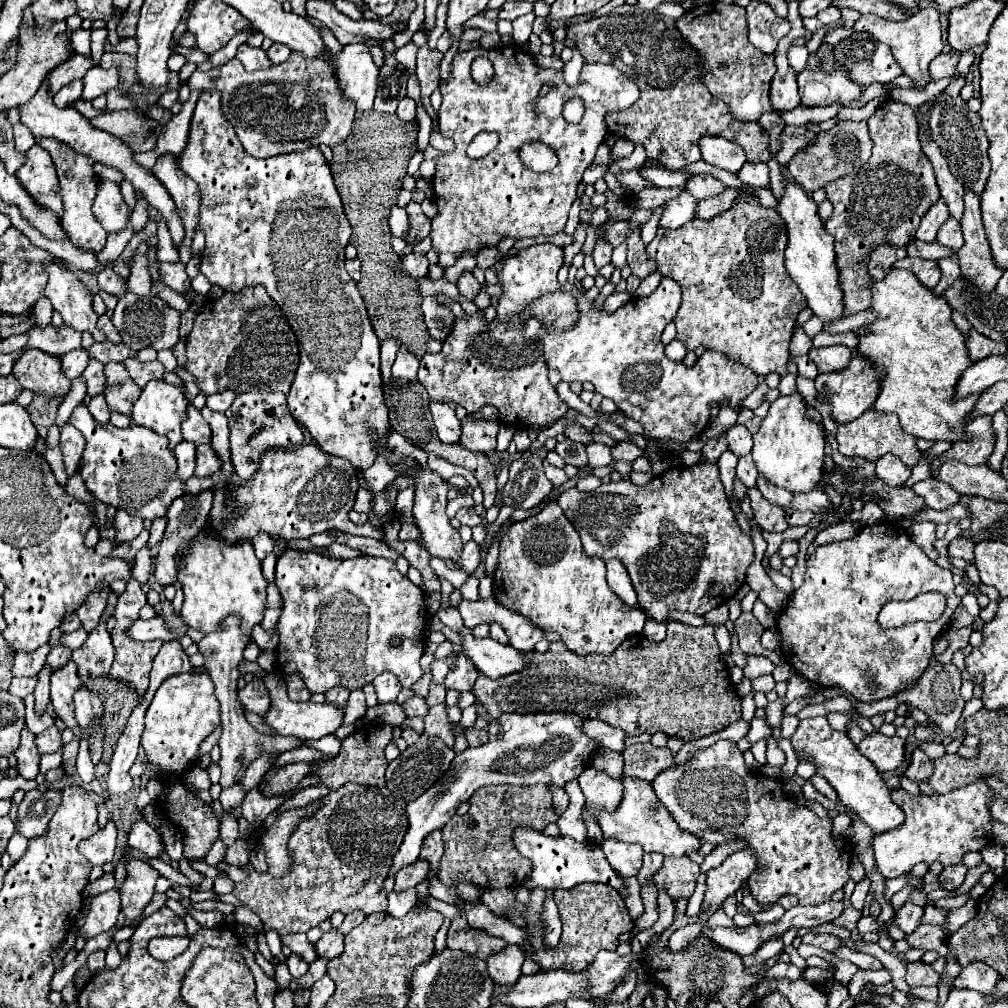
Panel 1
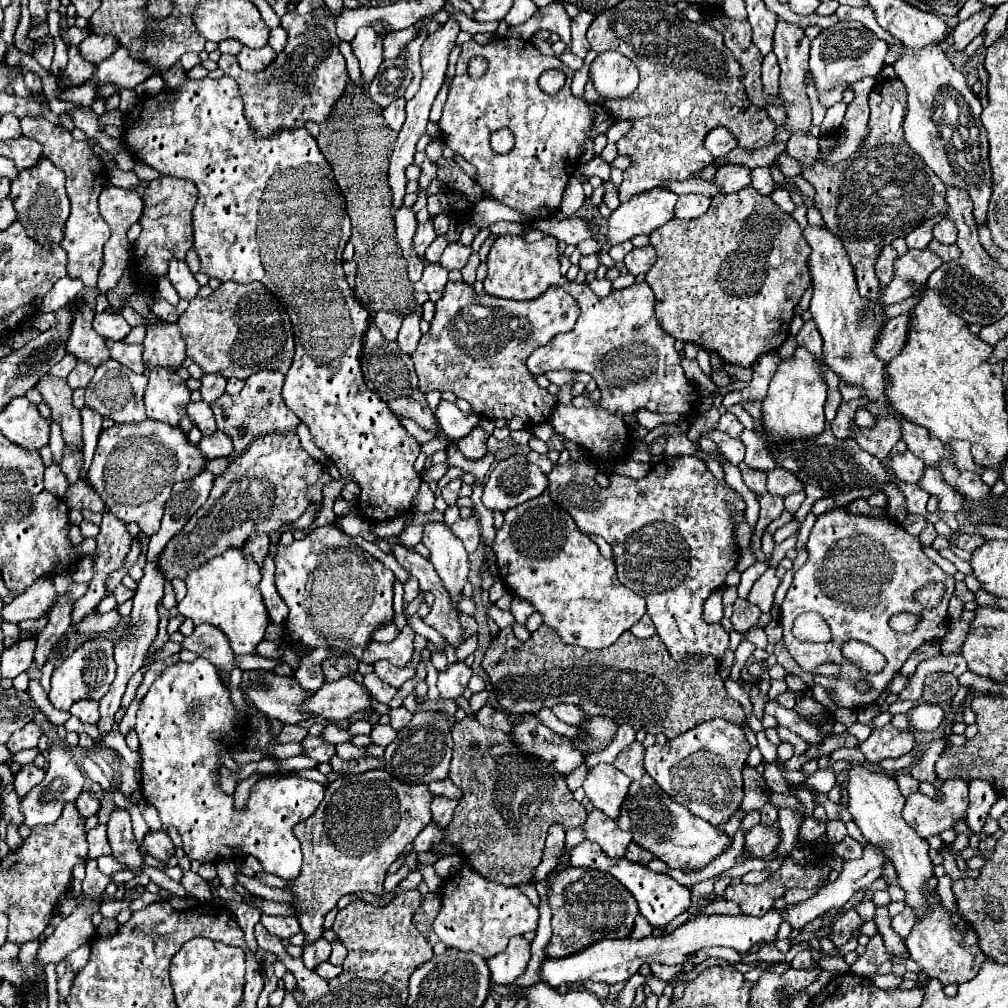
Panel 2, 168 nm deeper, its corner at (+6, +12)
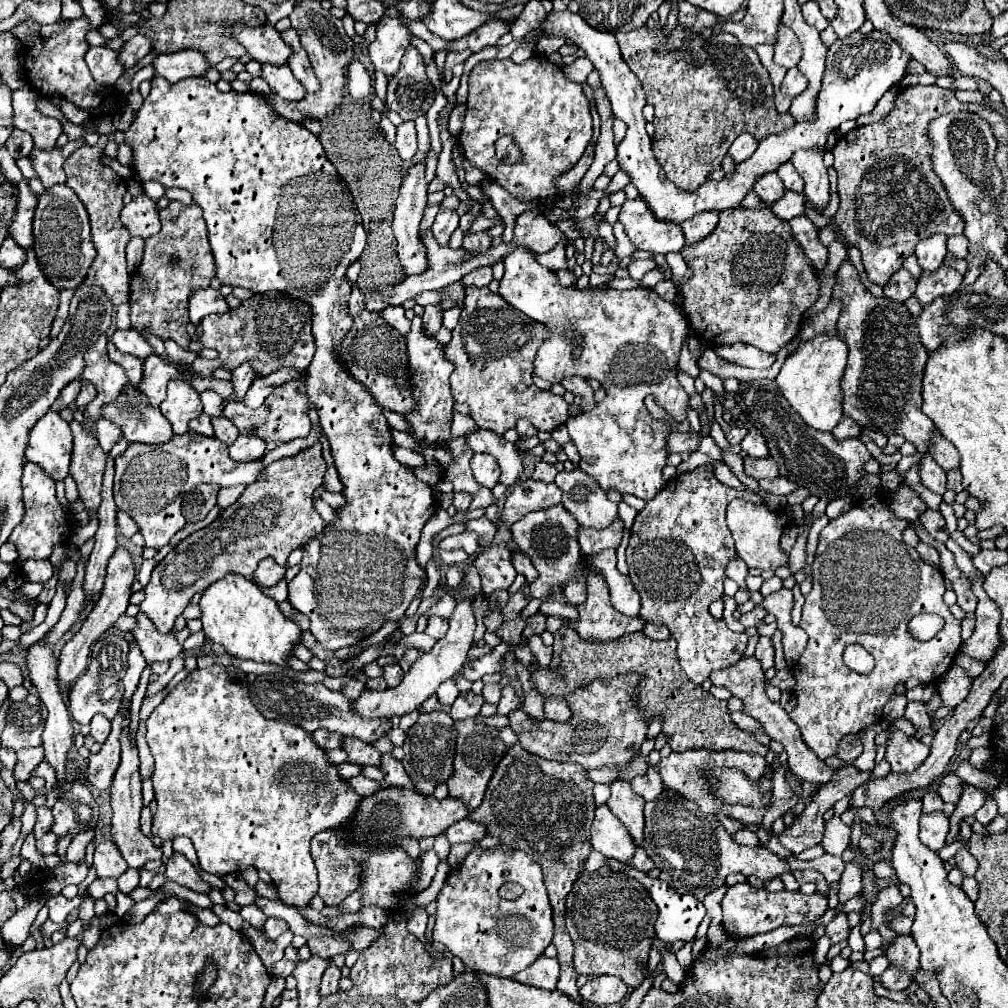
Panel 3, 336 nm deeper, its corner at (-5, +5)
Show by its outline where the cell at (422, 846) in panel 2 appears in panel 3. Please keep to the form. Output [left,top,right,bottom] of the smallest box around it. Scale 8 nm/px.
[442,819,486,845]

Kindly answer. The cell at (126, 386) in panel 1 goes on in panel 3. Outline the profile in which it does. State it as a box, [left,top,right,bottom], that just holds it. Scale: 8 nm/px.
[102,383,174,443]

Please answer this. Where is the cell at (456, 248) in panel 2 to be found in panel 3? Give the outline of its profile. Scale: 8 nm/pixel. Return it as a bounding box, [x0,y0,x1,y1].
[462,231,490,255]

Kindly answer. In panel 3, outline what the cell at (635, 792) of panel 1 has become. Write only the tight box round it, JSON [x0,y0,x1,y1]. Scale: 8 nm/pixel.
[642,791,790,901]

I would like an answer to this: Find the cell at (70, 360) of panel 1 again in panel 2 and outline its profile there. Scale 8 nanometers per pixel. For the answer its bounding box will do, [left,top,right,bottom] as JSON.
[51,354,77,378]

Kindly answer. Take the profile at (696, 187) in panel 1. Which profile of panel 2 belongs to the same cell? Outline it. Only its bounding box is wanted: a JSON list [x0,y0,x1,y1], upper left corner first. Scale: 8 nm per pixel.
[715,164,751,192]

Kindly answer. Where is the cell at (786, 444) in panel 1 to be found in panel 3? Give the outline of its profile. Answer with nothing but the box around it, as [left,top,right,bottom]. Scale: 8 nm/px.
[776,335,846,431]

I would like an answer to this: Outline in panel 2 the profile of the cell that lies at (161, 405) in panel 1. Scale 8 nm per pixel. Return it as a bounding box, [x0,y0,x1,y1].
[145,368,191,426]

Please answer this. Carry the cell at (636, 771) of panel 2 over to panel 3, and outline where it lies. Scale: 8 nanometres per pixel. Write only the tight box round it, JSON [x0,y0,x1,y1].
[630,767,662,801]

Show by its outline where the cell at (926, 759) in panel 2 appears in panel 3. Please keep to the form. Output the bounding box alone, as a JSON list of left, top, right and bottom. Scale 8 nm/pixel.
[938,771,962,805]

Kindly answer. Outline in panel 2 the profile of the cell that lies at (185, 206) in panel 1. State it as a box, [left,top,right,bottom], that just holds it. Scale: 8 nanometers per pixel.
[133,176,197,280]

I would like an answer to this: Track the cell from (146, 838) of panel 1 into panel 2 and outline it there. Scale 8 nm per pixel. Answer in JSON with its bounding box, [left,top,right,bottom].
[143,830,175,862]

